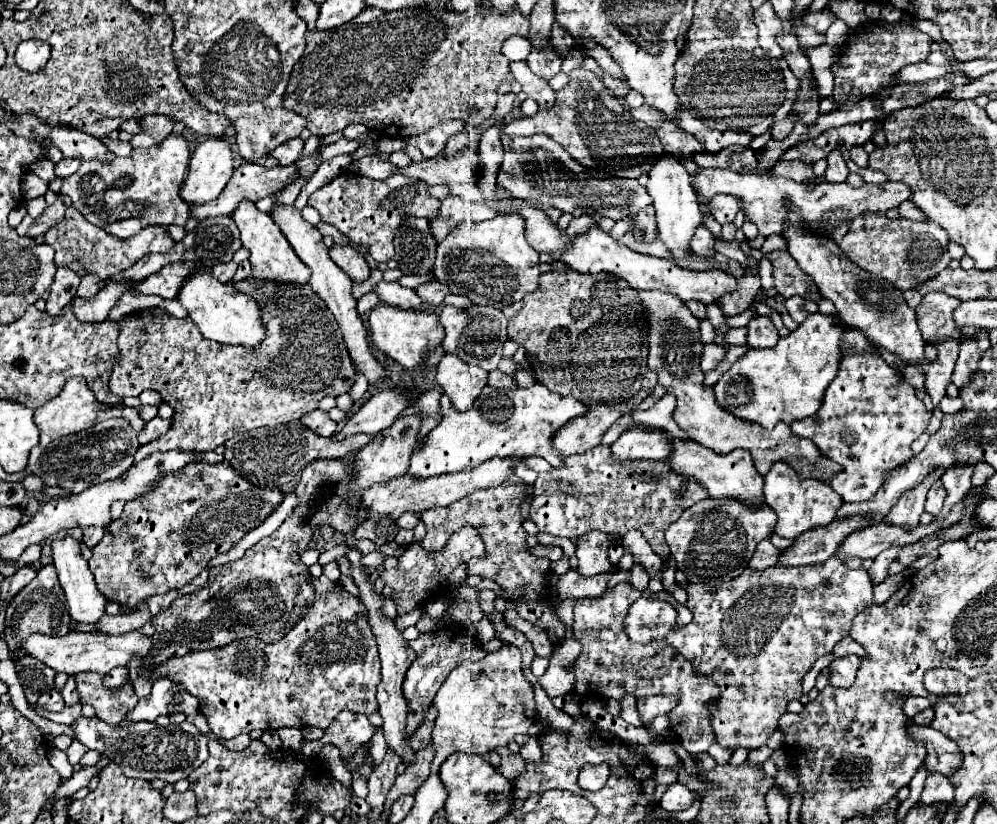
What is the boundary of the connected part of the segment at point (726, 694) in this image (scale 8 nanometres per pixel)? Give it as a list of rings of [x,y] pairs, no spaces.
[[[829,558],[827,562],[823,564],[815,564],[815,566],[801,566],[801,568],[791,568],[791,570],[783,570],[781,566],[771,566],[771,568],[765,568],[765,570],[743,570],[737,578],[733,580],[727,580],[727,582],[719,582],[719,584],[687,584],[685,586],[687,594],[689,594],[689,600],[687,600],[687,606],[691,608],[693,612],[693,622],[691,624],[685,624],[685,626],[677,626],[677,610],[665,602],[665,600],[657,600],[657,598],[639,598],[637,602],[633,602],[627,610],[627,616],[623,620],[623,626],[625,626],[625,634],[631,642],[635,644],[649,644],[649,642],[665,642],[669,646],[673,646],[685,660],[691,660],[693,664],[693,670],[709,680],[713,680],[719,688],[721,688],[721,694],[719,698],[715,698],[711,704],[709,704],[709,712],[711,712],[711,726],[713,726],[713,732],[715,732],[715,742],[719,746],[725,746],[725,748],[747,748],[747,750],[755,750],[759,746],[763,746],[767,742],[767,738],[771,738],[771,734],[777,730],[777,722],[779,718],[785,714],[785,706],[789,700],[797,700],[801,696],[801,682],[803,682],[803,676],[813,668],[815,660],[821,658],[823,654],[829,654],[833,652],[833,646],[849,636],[851,632],[851,626],[853,626],[853,618],[865,610],[867,606],[873,604],[873,584],[871,584],[871,578],[867,574],[865,568],[857,568],[857,570],[851,570],[849,566],[845,566],[843,562],[835,562],[835,558]]]

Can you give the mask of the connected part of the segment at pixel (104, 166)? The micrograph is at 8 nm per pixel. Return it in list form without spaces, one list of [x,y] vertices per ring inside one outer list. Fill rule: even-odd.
[[[169,134],[161,144],[133,150],[127,158],[113,158],[109,162],[99,162],[97,158],[91,162],[83,162],[79,170],[67,178],[63,178],[61,194],[73,200],[73,206],[93,224],[101,226],[105,232],[117,238],[131,238],[139,230],[147,226],[185,226],[189,220],[187,202],[179,196],[179,188],[183,186],[189,164],[189,142],[183,134]]]

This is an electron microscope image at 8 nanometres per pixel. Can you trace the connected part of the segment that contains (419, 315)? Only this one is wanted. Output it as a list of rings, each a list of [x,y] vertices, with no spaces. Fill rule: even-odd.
[[[379,304],[377,308],[371,310],[369,328],[371,328],[371,340],[375,348],[409,370],[413,370],[421,362],[421,352],[425,348],[439,346],[445,336],[437,314],[421,312],[421,310],[401,310],[389,304]]]

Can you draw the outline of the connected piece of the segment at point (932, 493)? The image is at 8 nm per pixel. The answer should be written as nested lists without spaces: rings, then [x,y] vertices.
[[[937,480],[937,482],[935,482],[935,486],[931,486],[931,490],[929,490],[929,494],[927,494],[925,512],[929,512],[931,516],[939,514],[941,506],[943,506],[943,500],[945,500],[945,490],[943,490],[941,480]]]

